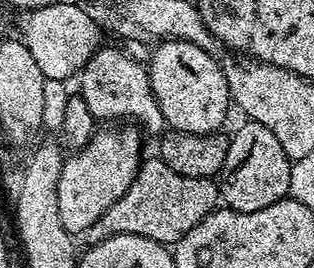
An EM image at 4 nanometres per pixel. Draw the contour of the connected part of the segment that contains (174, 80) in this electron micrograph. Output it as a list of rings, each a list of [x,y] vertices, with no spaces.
[[[165,38],[157,43],[160,44],[156,48],[151,48],[146,66],[165,124],[171,130],[186,133],[219,132],[230,108],[228,76],[224,74],[221,60],[216,60],[212,51],[204,51],[190,41]]]

